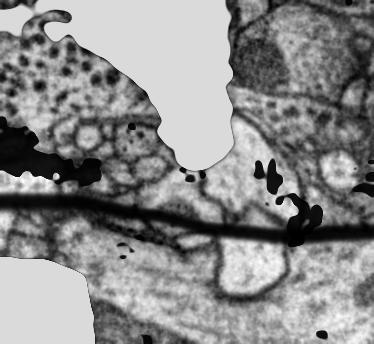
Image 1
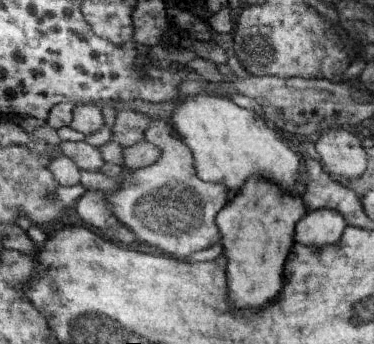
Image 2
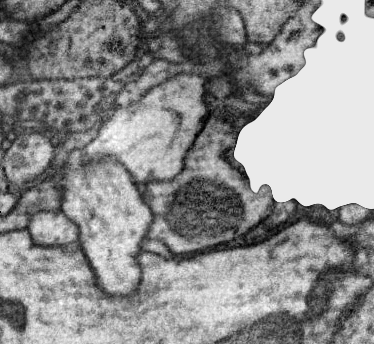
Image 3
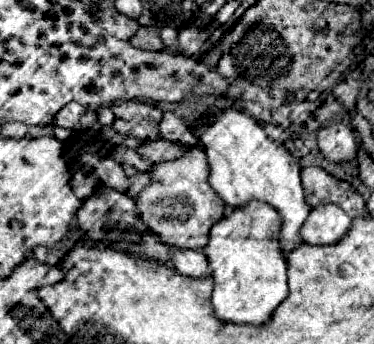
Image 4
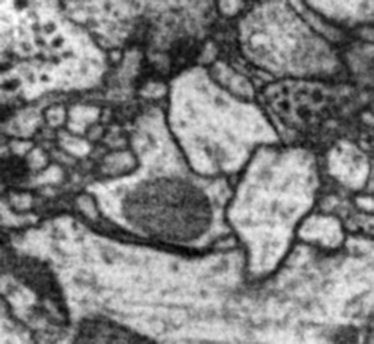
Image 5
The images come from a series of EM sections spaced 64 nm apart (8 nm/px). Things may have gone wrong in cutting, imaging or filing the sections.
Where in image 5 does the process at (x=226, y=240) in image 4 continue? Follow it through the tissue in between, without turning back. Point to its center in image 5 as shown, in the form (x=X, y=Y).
(x=280, y=186)

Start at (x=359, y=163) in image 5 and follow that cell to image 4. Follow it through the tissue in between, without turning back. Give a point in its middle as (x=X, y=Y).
(x=336, y=141)

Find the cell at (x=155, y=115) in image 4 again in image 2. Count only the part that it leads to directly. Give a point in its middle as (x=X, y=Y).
(x=130, y=127)

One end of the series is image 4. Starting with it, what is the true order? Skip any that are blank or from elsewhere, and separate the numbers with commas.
4, 1, 2, 3, 5

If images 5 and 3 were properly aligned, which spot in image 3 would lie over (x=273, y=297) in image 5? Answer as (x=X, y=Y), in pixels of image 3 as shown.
(x=100, y=297)

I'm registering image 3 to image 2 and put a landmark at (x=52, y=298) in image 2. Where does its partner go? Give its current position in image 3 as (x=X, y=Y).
(x=321, y=298)

